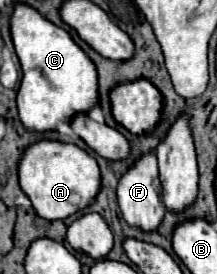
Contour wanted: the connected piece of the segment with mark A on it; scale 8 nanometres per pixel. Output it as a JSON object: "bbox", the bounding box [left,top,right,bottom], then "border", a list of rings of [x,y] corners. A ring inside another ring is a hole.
{"bbox":[18,139,100,221],"border":[[[42,139],[24,149],[18,161],[18,181],[32,201],[34,211],[48,221],[66,219],[68,215],[92,203],[100,189],[100,169],[96,159],[74,143]]]}

